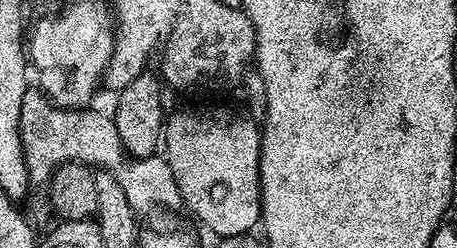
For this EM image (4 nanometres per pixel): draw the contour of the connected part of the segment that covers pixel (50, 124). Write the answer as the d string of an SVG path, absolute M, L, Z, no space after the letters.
M26 90L20 109L20 123L22 152L28 165L31 184L49 184L59 167L68 163L84 163L94 169L103 167L113 171L124 189L124 197L128 197L128 205L132 205L136 213L150 211L153 207L181 208L183 201L176 177L170 168L170 160L155 153L147 159L128 161L113 118L107 112L105 115L102 111L90 110L59 107L57 103L50 102L41 90Z

